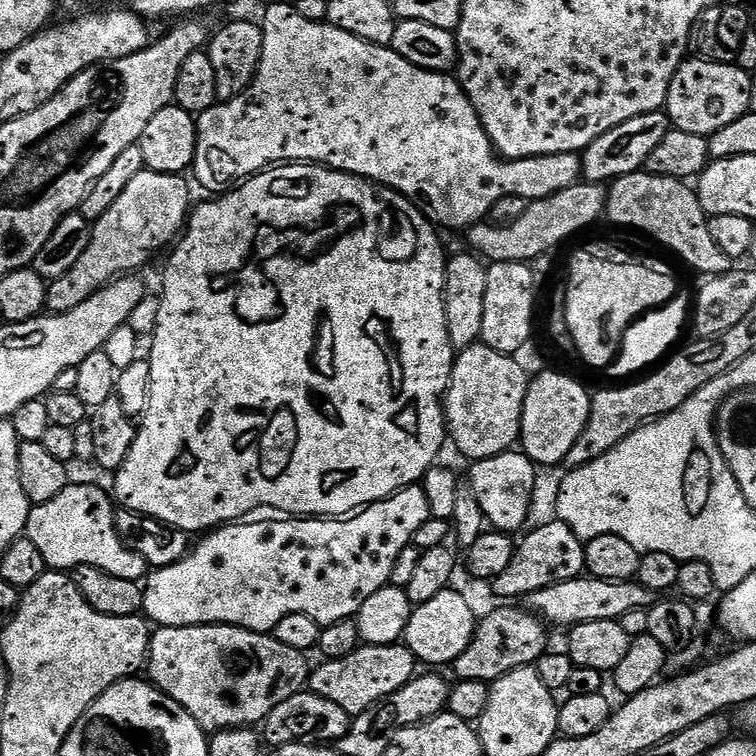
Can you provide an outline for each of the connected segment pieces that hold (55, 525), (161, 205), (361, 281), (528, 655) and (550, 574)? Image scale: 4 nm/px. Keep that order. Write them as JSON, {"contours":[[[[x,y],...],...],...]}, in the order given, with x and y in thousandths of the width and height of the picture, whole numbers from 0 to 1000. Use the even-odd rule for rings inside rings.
{"contours":[[[[91,639],[89,646],[77,653],[77,659],[66,659],[66,664],[46,668],[37,680],[34,713],[50,722],[56,738],[61,738],[65,753],[99,754],[103,749],[124,749],[130,754],[140,754],[140,759],[151,759],[151,765],[189,769],[197,761],[198,753],[193,738],[177,728],[172,728],[153,705],[155,668],[148,668],[143,651],[127,640]]],[[[190,226],[167,245],[167,251],[152,265],[151,272],[122,296],[119,325],[114,336],[74,370],[63,376],[65,414],[98,410],[132,381],[157,370],[160,365],[184,361],[185,353],[210,328],[221,329],[239,311],[251,286],[249,243],[238,230]]],[[[385,214],[385,216],[373,216],[373,217],[370,217],[370,218],[369,218],[369,220],[360,220],[360,221],[356,221],[356,222],[354,222],[354,224],[353,224],[353,225],[348,225],[348,226],[345,226],[345,228],[341,228],[341,229],[339,229],[339,231],[337,231],[337,233],[331,233],[331,234],[328,234],[328,237],[327,237],[327,238],[324,238],[324,239],[321,239],[321,242],[319,242],[319,243],[317,243],[317,245],[316,245],[316,246],[312,246],[312,247],[308,247],[308,249],[307,249],[307,250],[306,250],[306,251],[303,251],[303,253],[300,253],[300,254],[298,254],[298,255],[295,255],[295,257],[291,257],[291,258],[287,258],[287,259],[286,259],[286,261],[284,261],[284,262],[275,262],[275,266],[272,266],[272,267],[271,267],[271,270],[270,270],[270,271],[267,271],[267,272],[266,272],[266,275],[265,275],[265,276],[262,276],[262,278],[261,278],[261,280],[259,280],[259,276],[258,276],[258,279],[255,279],[255,280],[254,280],[254,282],[253,282],[253,286],[251,286],[251,290],[250,290],[250,291],[249,291],[249,292],[247,292],[247,296],[246,296],[246,300],[245,300],[245,302],[243,302],[243,303],[242,303],[242,307],[241,307],[241,311],[239,311],[239,312],[238,312],[238,313],[237,313],[237,316],[234,316],[234,317],[233,317],[233,319],[231,319],[231,323],[230,323],[230,327],[229,327],[229,328],[228,328],[228,329],[226,329],[226,333],[228,333],[228,332],[229,332],[229,333],[228,333],[228,340],[225,340],[225,341],[224,341],[224,344],[222,344],[222,356],[220,356],[220,357],[218,357],[218,360],[217,360],[217,386],[216,386],[216,385],[213,385],[213,386],[212,386],[212,388],[210,388],[210,394],[212,394],[212,409],[210,409],[210,410],[209,410],[209,431],[208,431],[208,433],[206,433],[206,437],[205,437],[205,439],[202,439],[202,440],[201,440],[201,443],[200,443],[200,446],[198,446],[198,454],[201,454],[201,471],[200,471],[200,470],[197,470],[197,471],[196,471],[196,472],[194,472],[194,479],[196,479],[196,483],[197,483],[197,484],[198,484],[198,532],[197,532],[197,533],[196,533],[196,541],[194,541],[194,542],[193,542],[193,544],[192,544],[192,545],[190,545],[190,548],[189,548],[189,552],[188,552],[188,554],[187,554],[187,556],[185,556],[185,557],[184,557],[184,561],[183,561],[183,570],[181,570],[181,574],[180,574],[180,583],[179,583],[179,585],[177,585],[177,590],[176,590],[176,591],[175,591],[175,594],[173,594],[173,595],[172,595],[172,601],[171,601],[171,602],[169,602],[169,604],[168,604],[168,606],[167,606],[167,611],[165,611],[165,612],[164,612],[164,614],[163,614],[163,616],[160,616],[160,618],[159,618],[159,619],[157,619],[157,620],[156,620],[156,623],[153,623],[153,624],[152,624],[152,627],[151,627],[151,635],[153,635],[153,646],[155,646],[155,648],[156,648],[156,649],[159,649],[159,656],[160,656],[160,659],[161,659],[161,660],[164,660],[164,661],[169,661],[169,667],[168,667],[168,671],[169,671],[169,672],[171,672],[171,673],[175,673],[175,675],[179,675],[179,676],[183,676],[183,677],[185,677],[185,679],[187,679],[187,680],[188,680],[188,681],[190,681],[190,683],[197,683],[197,684],[198,684],[198,685],[204,685],[204,687],[205,687],[205,688],[213,688],[213,690],[214,690],[214,692],[216,692],[216,693],[224,693],[224,694],[225,694],[225,696],[230,696],[230,697],[231,697],[231,698],[239,698],[239,700],[241,700],[241,701],[242,701],[242,704],[246,704],[246,705],[250,705],[250,706],[258,706],[258,704],[265,704],[265,705],[263,705],[263,706],[270,706],[270,705],[274,705],[274,704],[275,704],[275,702],[276,702],[276,701],[284,701],[284,700],[287,700],[287,698],[290,698],[290,697],[292,697],[292,696],[295,696],[295,694],[299,694],[299,693],[306,693],[306,692],[308,692],[308,690],[317,690],[317,689],[321,689],[321,688],[323,688],[323,687],[324,687],[324,685],[328,685],[328,684],[332,684],[332,683],[333,683],[333,681],[335,681],[335,679],[333,679],[333,680],[332,680],[332,677],[333,677],[333,676],[336,676],[336,675],[337,675],[337,672],[366,672],[366,675],[368,675],[368,676],[370,676],[370,677],[366,677],[366,679],[370,679],[370,680],[373,680],[373,679],[376,679],[376,680],[380,680],[380,681],[381,681],[381,683],[382,683],[382,684],[386,684],[386,685],[455,685],[455,684],[459,684],[459,683],[460,683],[460,681],[462,681],[462,680],[466,680],[466,679],[470,679],[470,677],[471,677],[471,676],[472,676],[472,675],[480,675],[480,673],[483,673],[483,672],[485,672],[485,671],[487,671],[487,668],[489,668],[489,667],[499,667],[499,665],[500,665],[500,664],[501,664],[501,663],[503,663],[503,661],[509,661],[509,660],[511,660],[511,659],[516,659],[516,657],[517,657],[517,656],[520,656],[520,655],[521,655],[521,653],[522,653],[522,652],[524,652],[524,651],[529,651],[529,649],[530,649],[530,648],[533,648],[533,646],[544,646],[544,644],[546,644],[546,643],[550,643],[550,642],[554,642],[554,640],[556,640],[556,639],[557,639],[557,636],[560,636],[560,632],[561,632],[561,630],[562,630],[562,628],[563,628],[563,626],[565,626],[565,624],[567,624],[567,623],[569,623],[569,622],[570,622],[570,619],[573,619],[573,616],[574,616],[574,615],[575,615],[575,614],[577,614],[577,612],[578,612],[578,608],[577,608],[577,602],[579,602],[579,601],[581,601],[581,598],[582,598],[582,591],[585,591],[585,590],[586,590],[586,587],[587,587],[587,582],[589,582],[589,587],[590,587],[590,540],[589,540],[589,536],[587,536],[587,534],[586,534],[586,533],[585,533],[585,530],[586,530],[586,529],[587,529],[587,528],[589,528],[589,524],[590,524],[590,520],[591,520],[591,517],[593,517],[593,505],[594,505],[594,503],[597,503],[597,500],[598,500],[598,484],[599,484],[599,480],[601,480],[601,462],[599,462],[599,459],[598,459],[598,454],[597,454],[597,452],[595,452],[595,442],[594,442],[594,440],[593,440],[593,438],[591,438],[591,437],[590,437],[590,410],[589,410],[589,409],[587,409],[587,357],[589,357],[589,353],[590,353],[590,337],[589,337],[589,339],[587,339],[587,328],[586,328],[586,325],[585,325],[585,324],[582,324],[582,317],[581,317],[581,315],[579,315],[579,313],[577,313],[577,311],[579,311],[579,307],[578,307],[578,303],[577,303],[577,302],[575,302],[575,300],[573,300],[573,298],[571,298],[571,296],[570,296],[570,295],[569,295],[569,292],[567,292],[567,291],[566,291],[566,290],[563,290],[563,287],[561,287],[561,284],[558,284],[558,283],[557,283],[557,282],[556,282],[556,279],[553,279],[553,276],[550,276],[550,271],[549,271],[549,270],[546,270],[546,269],[545,269],[545,266],[544,266],[544,265],[540,265],[540,263],[538,263],[538,262],[537,262],[537,261],[534,261],[534,259],[532,259],[532,258],[528,258],[528,257],[526,257],[526,255],[524,255],[524,254],[522,254],[522,251],[521,251],[521,250],[520,250],[520,249],[509,249],[509,247],[507,247],[507,246],[504,246],[504,245],[501,245],[501,243],[495,243],[495,242],[492,242],[492,239],[489,239],[489,238],[483,238],[483,237],[481,237],[481,234],[479,234],[479,233],[466,233],[466,231],[464,231],[464,230],[462,230],[462,229],[460,229],[460,228],[448,228],[448,225],[447,225],[447,224],[446,224],[446,222],[435,222],[435,221],[433,221],[433,220],[430,220],[430,218],[426,218],[426,217],[414,217],[414,216],[403,216],[403,214]],[[508,302],[509,302],[509,304],[511,304],[511,306],[513,306],[513,323],[515,323],[515,328],[512,328],[512,325],[511,325],[511,324],[508,324],[508,323],[507,323],[507,320],[505,320],[505,319],[503,319],[503,311],[505,311],[505,310],[507,310],[507,307],[508,307]]],[[[656,802],[646,816],[636,819],[630,828],[630,837],[622,849],[622,854],[616,854],[616,860],[611,860],[611,865],[595,881],[603,899],[639,899],[649,902],[664,897],[671,889],[679,889],[687,884],[696,884],[708,880],[712,870],[717,870],[720,864],[726,861],[725,852],[726,827],[716,820],[706,810],[698,808],[693,802]]],[[[730,685],[726,693],[706,700],[693,716],[689,713],[684,718],[675,749],[669,749],[669,754],[664,754],[664,759],[648,770],[652,786],[661,792],[657,795],[683,796],[687,788],[688,792],[696,791],[712,780],[763,766],[774,755],[772,721],[774,716],[765,713],[759,701],[739,685]]]]}

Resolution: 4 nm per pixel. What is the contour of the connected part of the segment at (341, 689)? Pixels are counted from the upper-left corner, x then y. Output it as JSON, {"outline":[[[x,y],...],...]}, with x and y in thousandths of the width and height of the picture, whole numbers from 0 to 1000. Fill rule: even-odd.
{"outline":[[[533,851],[521,852],[488,852],[468,860],[468,865],[458,865],[458,870],[446,873],[429,873],[423,880],[411,885],[407,896],[406,909],[415,918],[431,923],[437,929],[452,934],[460,947],[472,947],[484,940],[489,934],[495,934],[503,926],[509,926],[521,913],[532,913],[537,902],[542,902],[545,896],[552,893],[553,874],[549,865]]]}

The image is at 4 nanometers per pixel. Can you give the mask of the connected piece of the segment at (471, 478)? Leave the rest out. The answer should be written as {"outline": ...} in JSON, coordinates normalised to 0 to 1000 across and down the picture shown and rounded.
{"outline":[[[673,595],[653,606],[631,608],[616,630],[616,639],[624,646],[627,657],[638,672],[642,689],[655,702],[683,706],[704,677],[704,655],[709,651],[710,615],[692,597]]]}

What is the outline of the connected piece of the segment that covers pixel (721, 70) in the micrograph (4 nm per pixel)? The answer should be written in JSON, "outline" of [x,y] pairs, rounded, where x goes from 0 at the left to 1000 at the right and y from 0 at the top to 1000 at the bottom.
{"outline":[[[906,78],[886,108],[881,139],[885,160],[907,177],[942,180],[955,172],[955,167],[966,167],[966,161],[971,161],[996,142],[992,135],[992,119],[997,114],[995,104],[972,82],[951,85],[943,79]]]}

